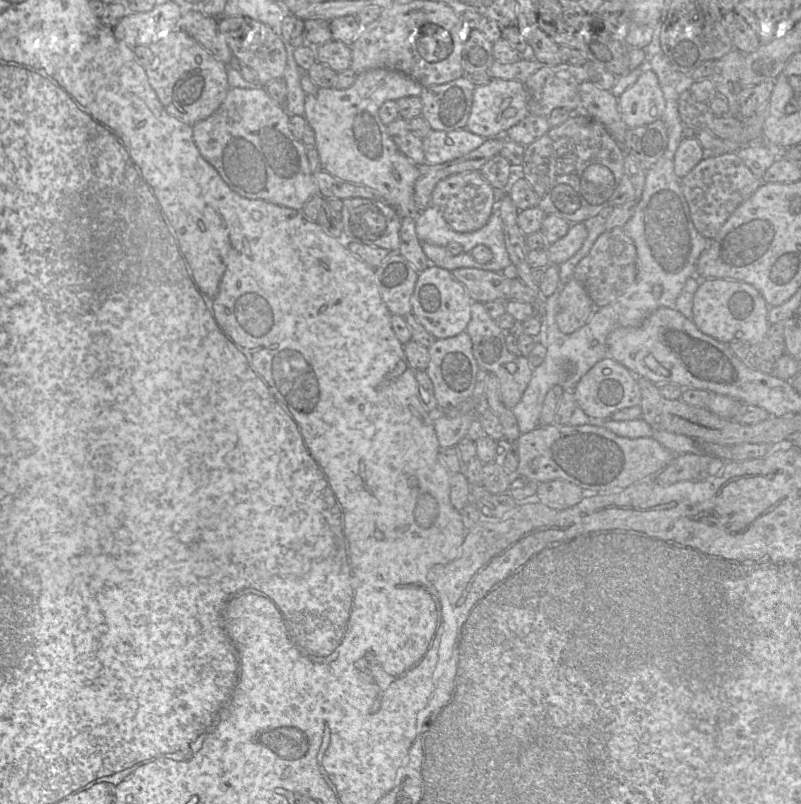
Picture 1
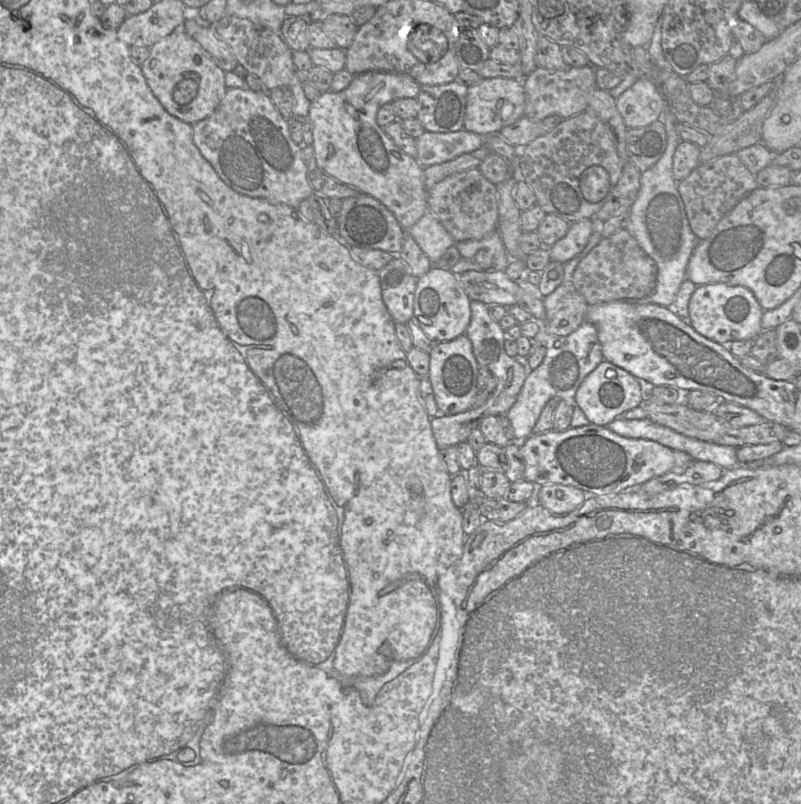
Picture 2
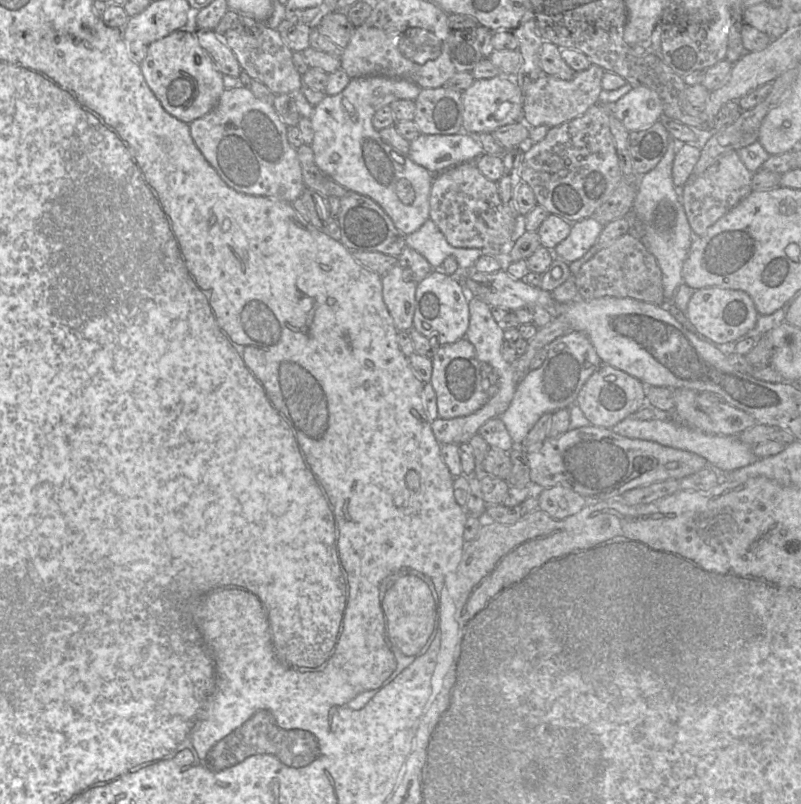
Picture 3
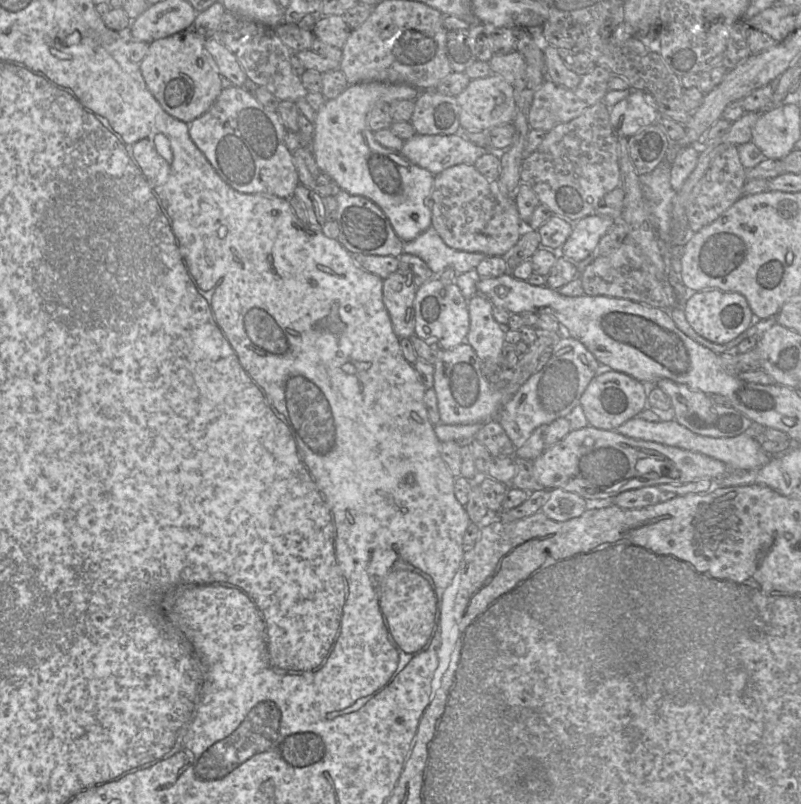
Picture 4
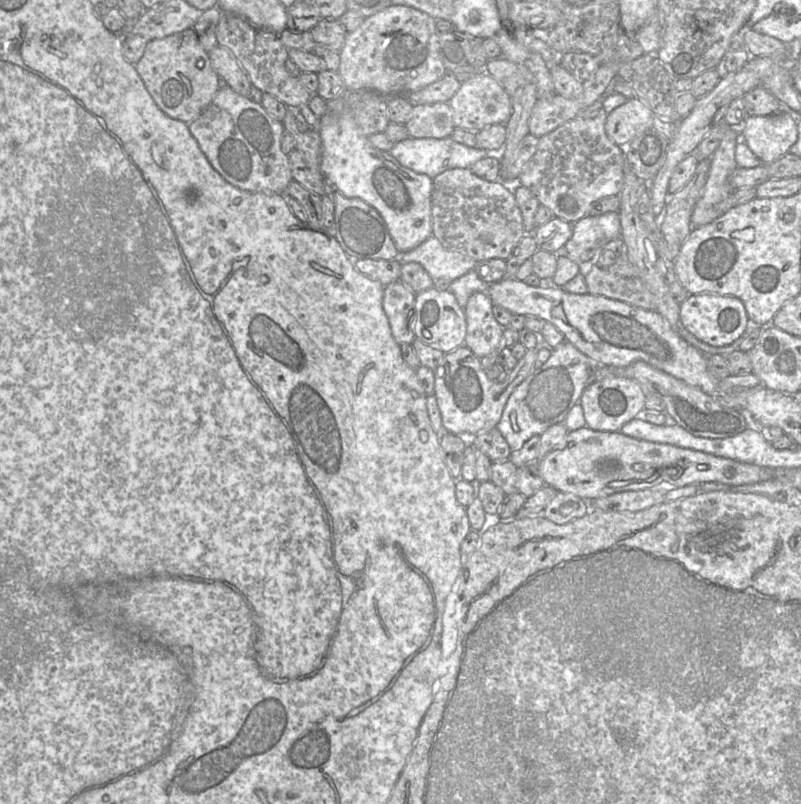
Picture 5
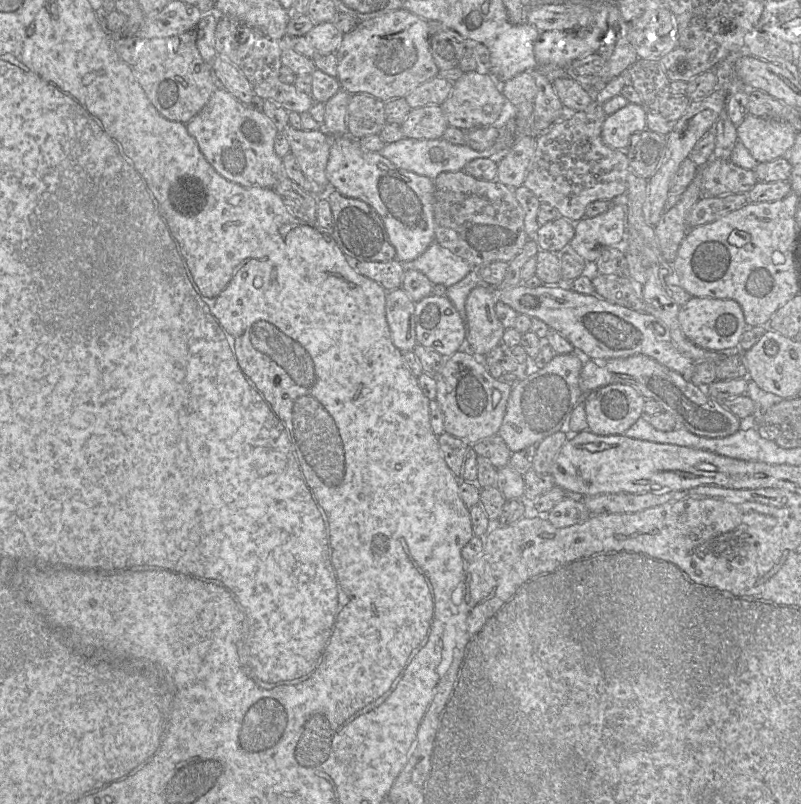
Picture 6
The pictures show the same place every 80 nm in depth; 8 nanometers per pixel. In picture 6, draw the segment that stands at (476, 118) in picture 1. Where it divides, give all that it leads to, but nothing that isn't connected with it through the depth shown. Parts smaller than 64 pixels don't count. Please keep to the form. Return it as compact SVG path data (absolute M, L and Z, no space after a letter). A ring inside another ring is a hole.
M476 71L465 73L454 82L450 95L440 106L449 126L465 132L514 120L514 106L512 108L512 104L504 97L501 85L492 75L480 74Z

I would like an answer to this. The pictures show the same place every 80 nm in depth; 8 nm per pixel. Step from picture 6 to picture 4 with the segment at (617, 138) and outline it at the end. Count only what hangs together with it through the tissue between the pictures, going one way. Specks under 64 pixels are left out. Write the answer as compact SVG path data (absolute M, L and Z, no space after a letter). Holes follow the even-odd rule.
M632 90L628 97L610 108L610 122L617 137L630 138L658 118L651 97L639 90Z

